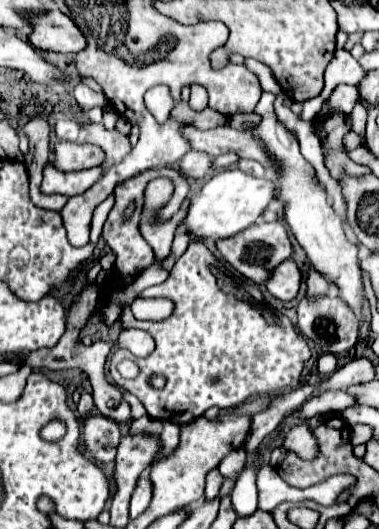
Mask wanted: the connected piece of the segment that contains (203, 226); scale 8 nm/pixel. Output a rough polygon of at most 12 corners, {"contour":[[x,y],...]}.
{"contour":[[214,174],[178,232],[230,238],[276,198],[272,180]]}

